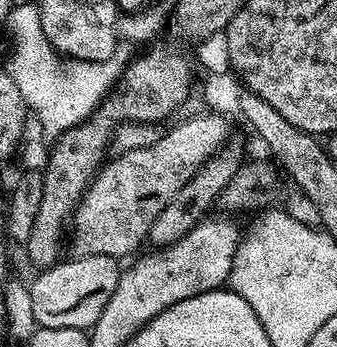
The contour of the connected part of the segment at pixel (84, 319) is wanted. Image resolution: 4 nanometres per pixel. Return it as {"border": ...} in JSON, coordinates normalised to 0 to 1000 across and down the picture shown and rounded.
{"border":[[[312,735],[279,741],[202,741],[187,752],[160,761],[154,769],[134,769],[116,784],[119,793],[98,816],[89,816],[95,844],[95,876],[101,879],[101,914],[119,942],[157,942],[160,948],[267,948],[291,925],[303,890],[315,890],[315,867],[350,833],[356,807],[359,761],[347,749]]]}

